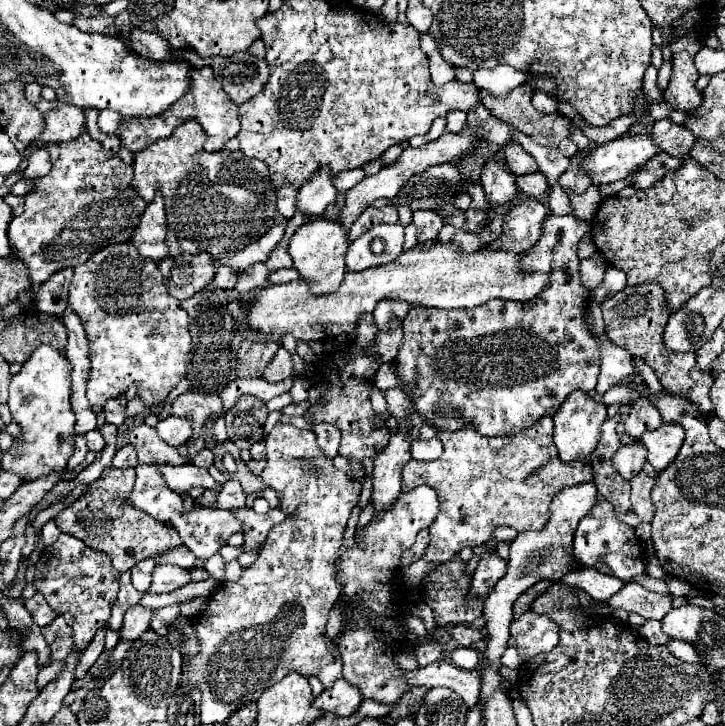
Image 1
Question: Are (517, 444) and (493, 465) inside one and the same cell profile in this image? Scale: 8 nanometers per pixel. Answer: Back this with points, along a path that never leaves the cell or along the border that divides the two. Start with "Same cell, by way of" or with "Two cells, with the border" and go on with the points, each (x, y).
Same cell, by way of (507, 456)

